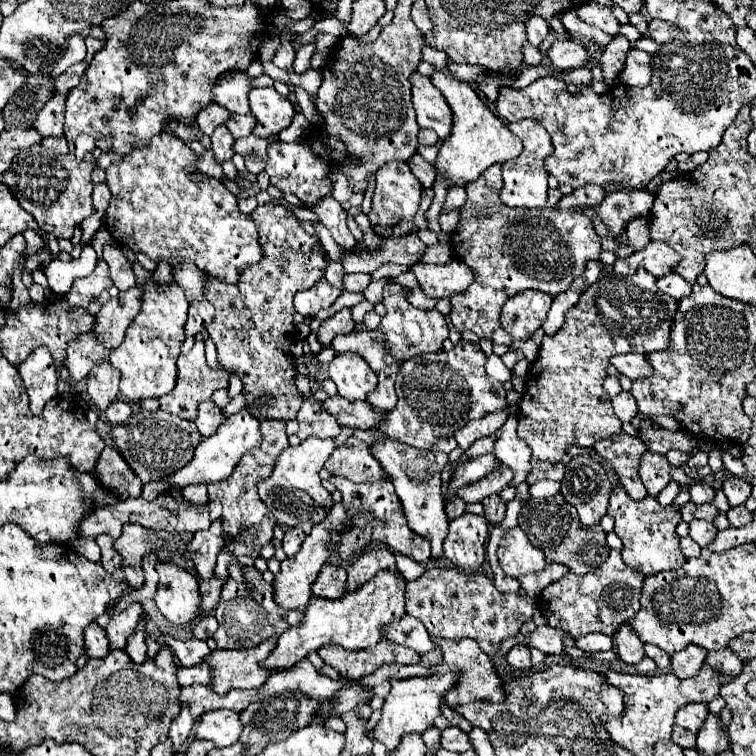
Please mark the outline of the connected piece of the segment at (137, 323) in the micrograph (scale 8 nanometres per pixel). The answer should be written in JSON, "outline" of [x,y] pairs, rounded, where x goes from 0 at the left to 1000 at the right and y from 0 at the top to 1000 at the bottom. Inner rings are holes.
{"outline":[[[197,369],[194,374],[184,374],[189,382],[187,411],[168,433],[163,454],[144,467],[144,478],[149,485],[160,491],[157,517],[173,533],[181,533],[194,525],[213,525],[229,517],[234,504],[234,472],[239,467],[239,456],[245,451],[242,430],[247,422],[250,398],[245,385],[234,380],[231,372],[208,374]]]}

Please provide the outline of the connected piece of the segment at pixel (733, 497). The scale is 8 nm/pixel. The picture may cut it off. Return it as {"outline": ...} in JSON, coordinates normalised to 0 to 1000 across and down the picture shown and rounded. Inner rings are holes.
{"outline":[[[964,631],[956,639],[956,652],[962,655],[962,663],[967,671],[983,668],[993,655],[993,639],[985,636],[983,631]]]}

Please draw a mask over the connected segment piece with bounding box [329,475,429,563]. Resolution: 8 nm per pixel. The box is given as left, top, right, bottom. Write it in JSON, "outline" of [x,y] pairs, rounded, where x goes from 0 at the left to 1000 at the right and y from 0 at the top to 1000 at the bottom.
{"outline":[[[435,631],[435,639],[443,642],[443,647],[451,652],[451,663],[456,668],[456,679],[462,684],[462,697],[451,705],[451,713],[440,721],[440,729],[446,731],[446,739],[451,745],[462,742],[467,734],[478,731],[491,716],[515,721],[520,731],[538,734],[549,742],[567,742],[567,716],[549,708],[538,697],[538,687],[533,681],[530,665],[522,655],[517,636],[496,636],[496,639],[464,639],[451,631]]]}

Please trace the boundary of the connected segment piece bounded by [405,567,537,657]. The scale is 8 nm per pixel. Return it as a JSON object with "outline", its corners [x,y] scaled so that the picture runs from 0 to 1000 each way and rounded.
{"outline":[[[599,750],[565,753],[554,766],[538,771],[536,808],[552,816],[567,835],[567,840],[583,845],[615,845],[623,843],[634,851],[647,869],[657,866],[665,845],[681,843],[689,827],[700,821],[710,806],[708,792],[684,784],[663,784],[652,776],[642,761],[615,761]]]}

